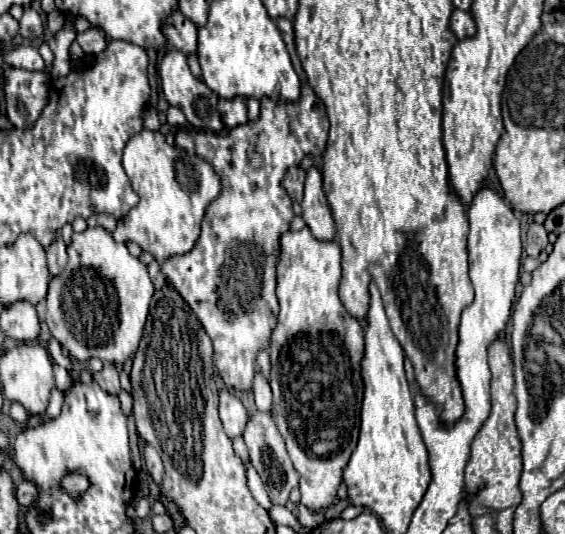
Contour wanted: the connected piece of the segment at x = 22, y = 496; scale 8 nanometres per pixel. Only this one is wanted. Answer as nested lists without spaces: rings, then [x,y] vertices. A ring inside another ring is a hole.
[[[24,480],[16,486],[16,500],[20,506],[30,506],[34,502],[34,498],[36,498],[36,484]]]

